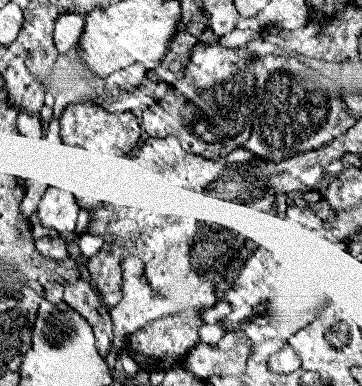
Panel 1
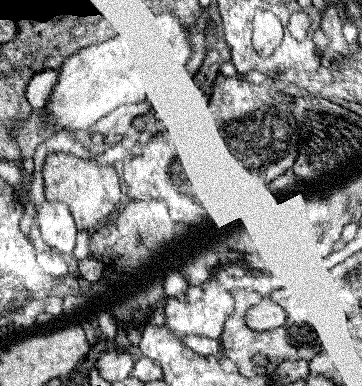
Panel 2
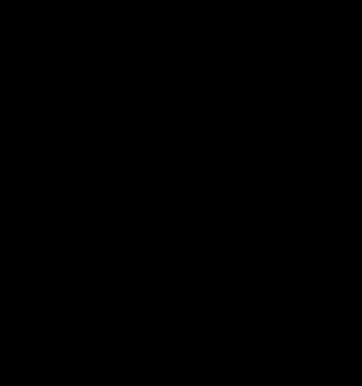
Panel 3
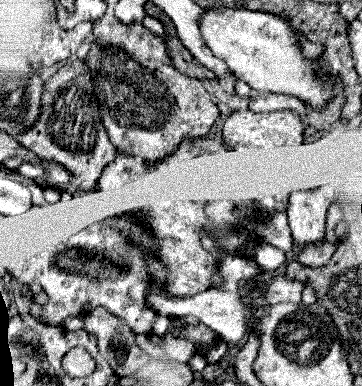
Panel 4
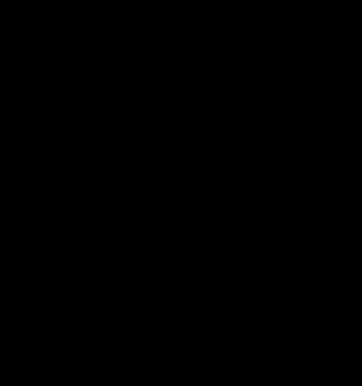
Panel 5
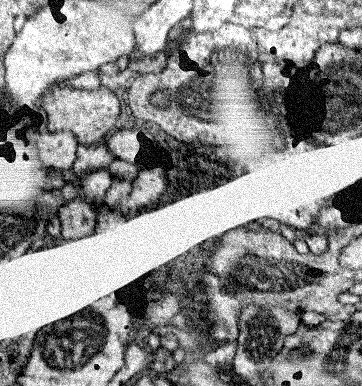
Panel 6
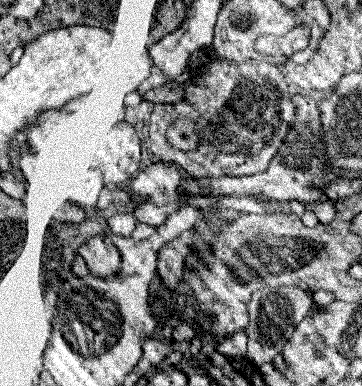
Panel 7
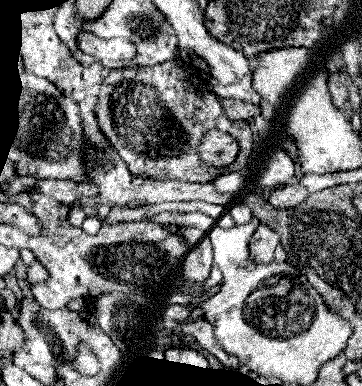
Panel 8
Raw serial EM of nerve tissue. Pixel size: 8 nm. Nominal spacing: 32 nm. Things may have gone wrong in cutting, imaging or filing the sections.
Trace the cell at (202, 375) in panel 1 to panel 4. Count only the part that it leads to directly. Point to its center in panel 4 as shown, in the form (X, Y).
(116, 343)

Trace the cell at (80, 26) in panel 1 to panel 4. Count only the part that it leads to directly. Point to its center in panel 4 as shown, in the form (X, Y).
(311, 50)

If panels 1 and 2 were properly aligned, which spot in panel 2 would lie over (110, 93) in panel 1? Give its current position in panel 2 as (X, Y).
(91, 143)

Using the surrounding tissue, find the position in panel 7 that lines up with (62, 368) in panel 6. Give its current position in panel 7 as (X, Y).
(85, 354)

